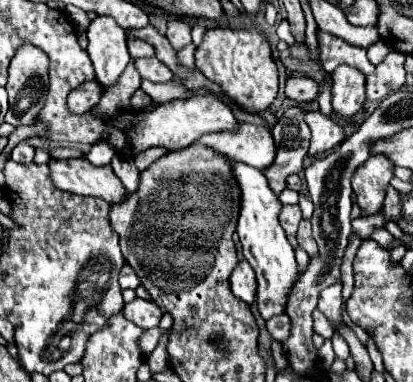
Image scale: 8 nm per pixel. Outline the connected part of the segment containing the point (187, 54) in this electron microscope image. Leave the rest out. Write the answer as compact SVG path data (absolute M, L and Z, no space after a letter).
M188 44L184 50L178 50L178 60L182 66L194 68L194 50L196 50L194 44Z

